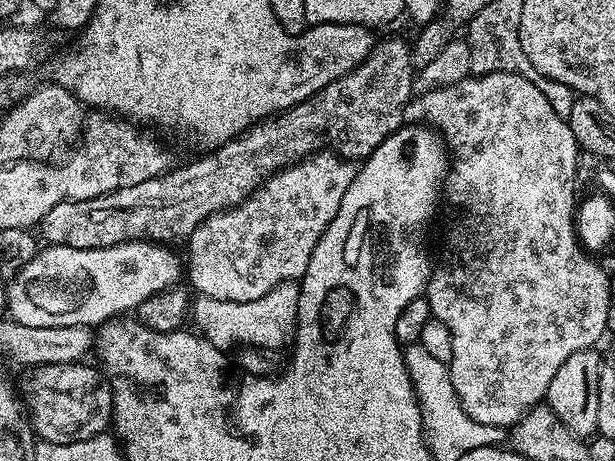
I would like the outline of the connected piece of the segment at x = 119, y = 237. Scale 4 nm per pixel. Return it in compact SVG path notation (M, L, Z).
M393 37L390 41L385 41L376 46L373 52L363 63L359 63L359 67L355 67L347 75L343 75L339 79L335 79L331 83L327 83L327 87L323 87L323 91L319 91L315 95L311 95L303 103L299 103L295 107L286 109L284 113L276 114L264 121L258 121L256 125L246 129L240 136L228 141L226 145L218 145L206 157L201 157L198 161L193 161L190 165L185 165L182 169L178 167L172 168L169 172L164 173L161 177L155 179L147 179L147 183L135 183L135 187L123 187L111 191L102 197L96 197L90 201L64 201L59 203L59 207L51 207L51 211L47 211L47 215L41 220L39 233L42 238L50 245L66 245L67 247L79 247L80 249L102 249L103 247L111 247L118 245L124 241L155 241L158 243L174 243L173 241L184 242L190 235L197 230L201 224L211 215L221 213L225 209L233 209L239 203L246 201L264 181L273 177L280 169L285 169L288 165L296 165L305 157L311 157L314 153L324 153L332 151L338 157L344 157L354 163L360 162L362 159L369 157L375 151L375 147L379 147L379 143L383 143L383 139L387 139L396 130L402 128L406 124L405 112L409 109L409 100L415 97L414 80L415 68L412 63L412 51L408 40L400 41L399 38Z

